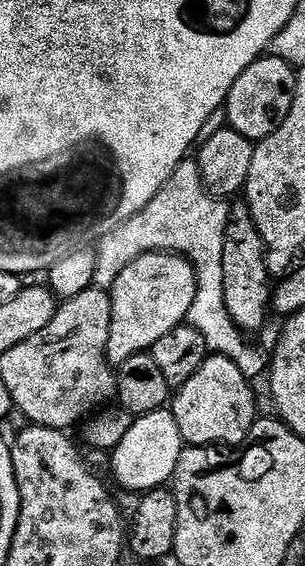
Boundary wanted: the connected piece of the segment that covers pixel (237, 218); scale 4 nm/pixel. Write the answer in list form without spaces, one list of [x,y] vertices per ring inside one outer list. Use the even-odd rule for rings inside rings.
[[[233,205],[228,211],[226,244],[222,250],[222,270],[226,272],[226,308],[234,324],[245,332],[260,330],[270,314],[268,251],[247,205]]]

